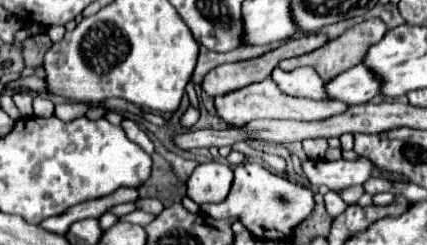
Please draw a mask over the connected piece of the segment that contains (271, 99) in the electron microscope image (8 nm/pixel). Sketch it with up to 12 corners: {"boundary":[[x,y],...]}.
{"boundary":[[271,78],[215,98],[227,126],[257,118],[315,122],[337,100],[287,96]]}

